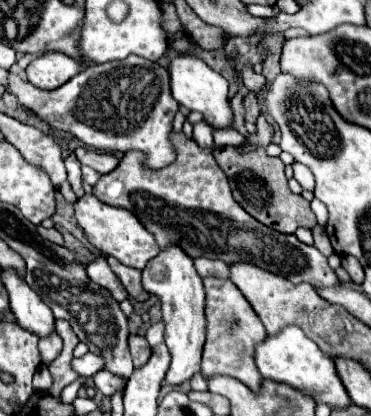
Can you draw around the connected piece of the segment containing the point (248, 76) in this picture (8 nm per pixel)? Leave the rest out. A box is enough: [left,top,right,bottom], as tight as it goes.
[242,66,266,92]

